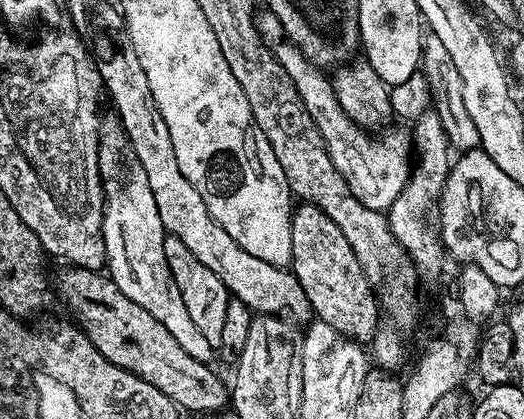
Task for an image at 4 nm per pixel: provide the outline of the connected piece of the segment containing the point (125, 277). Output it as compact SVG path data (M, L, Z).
M111 121L103 123L98 148L100 185L104 192L104 219L100 236L104 239L107 273L121 292L138 304L138 308L146 308L146 312L150 312L158 324L163 324L166 332L178 340L188 355L199 362L211 363L214 348L210 340L202 336L199 328L194 328L194 320L190 320L190 312L186 312L178 284L174 284L174 276L166 264L164 225L162 220L158 220L158 207L154 205L146 171L142 169L138 156L134 156L134 148L119 121Z

